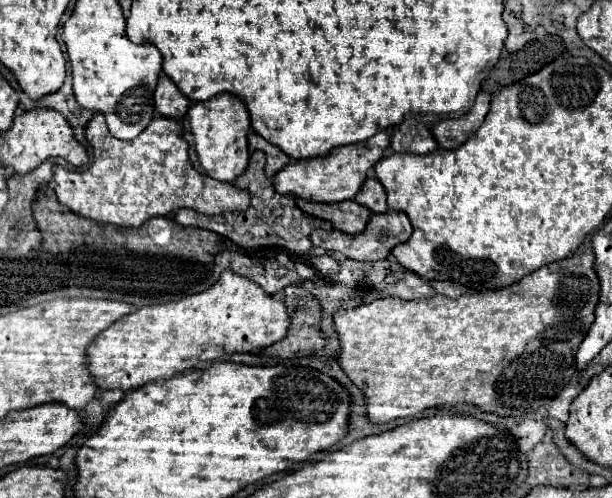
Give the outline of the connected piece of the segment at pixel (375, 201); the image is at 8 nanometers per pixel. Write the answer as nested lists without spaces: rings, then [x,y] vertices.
[[[373,176],[367,178],[367,182],[361,186],[359,194],[357,194],[353,200],[359,202],[359,204],[363,204],[363,206],[367,206],[371,212],[383,214],[383,212],[389,210],[389,208],[387,208],[387,202],[385,202],[385,200],[387,200],[385,190],[383,190],[383,186],[379,184],[379,180],[375,180]]]

